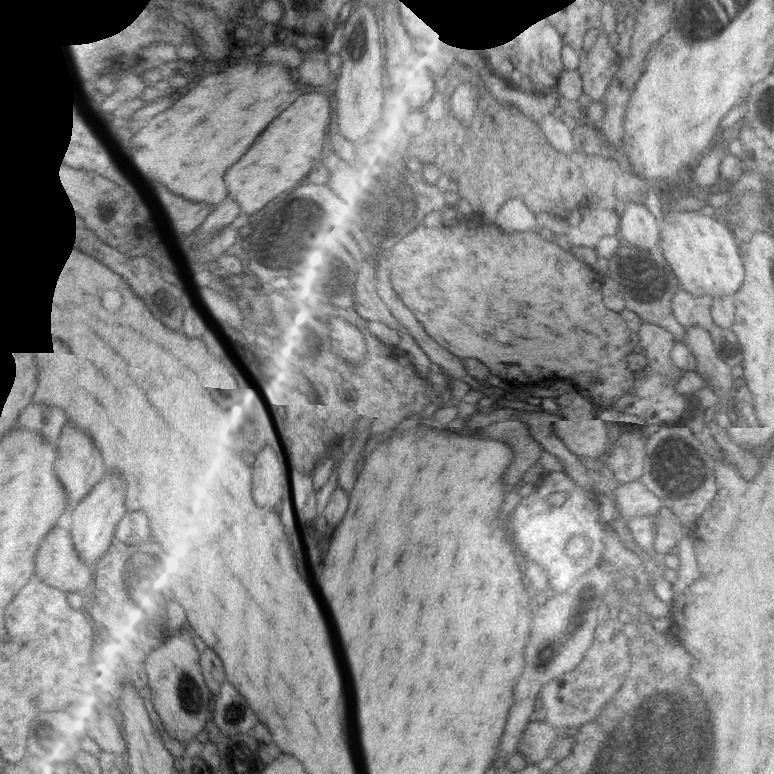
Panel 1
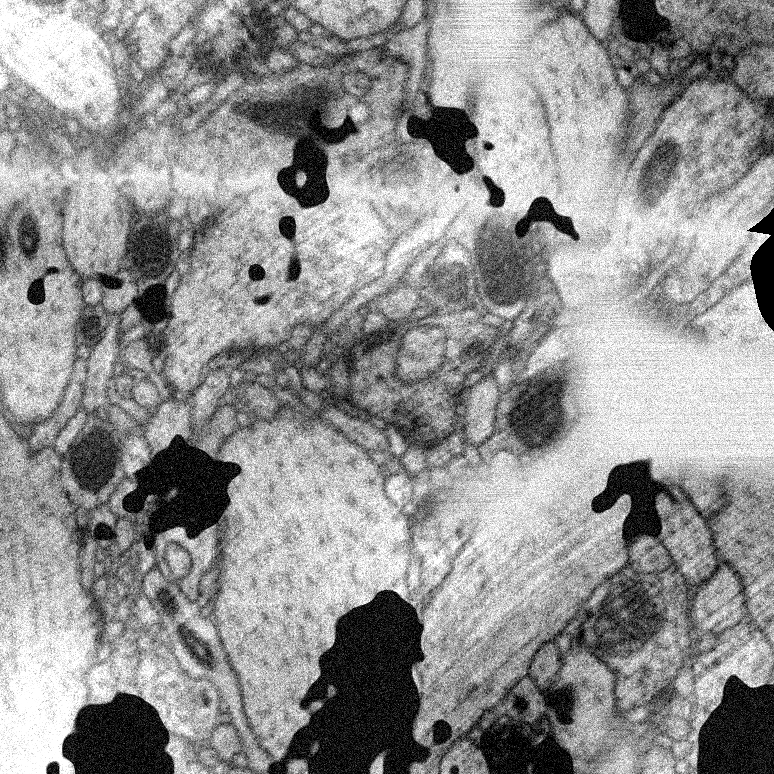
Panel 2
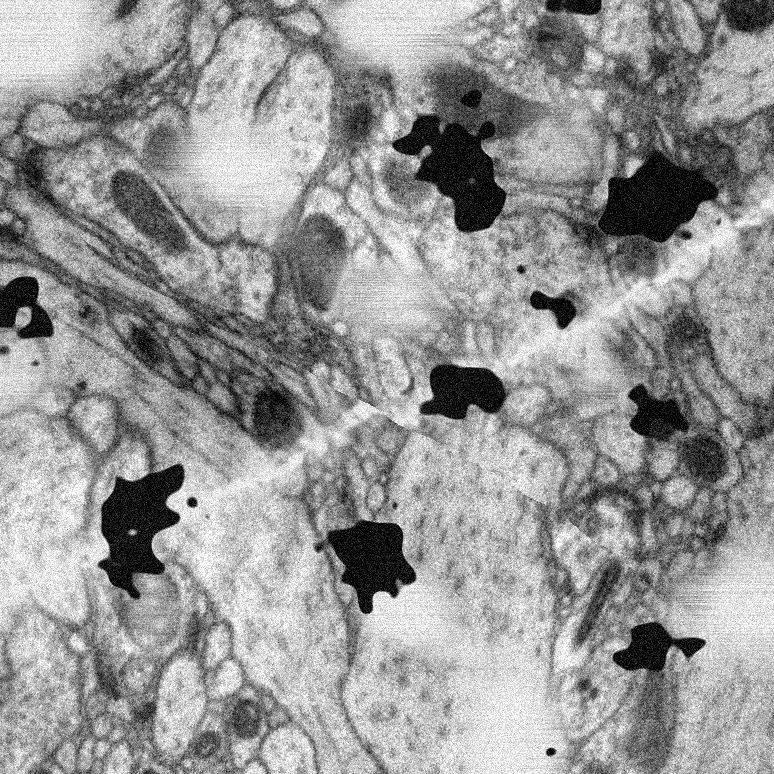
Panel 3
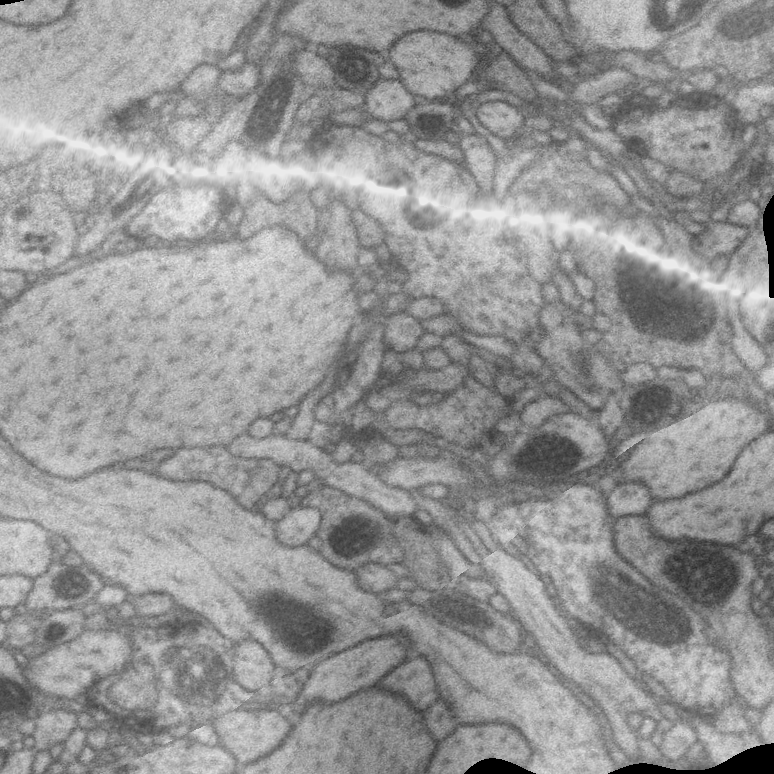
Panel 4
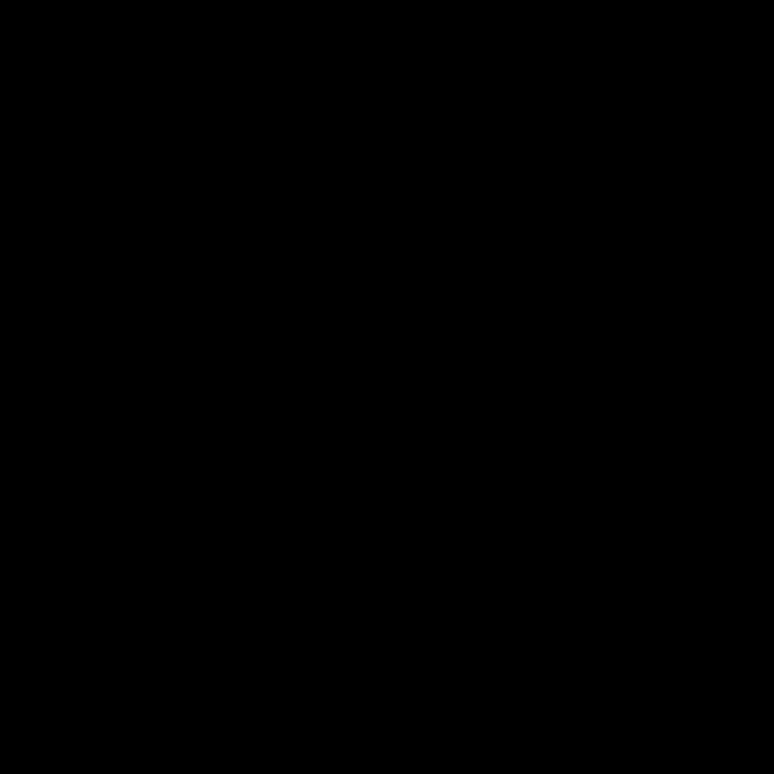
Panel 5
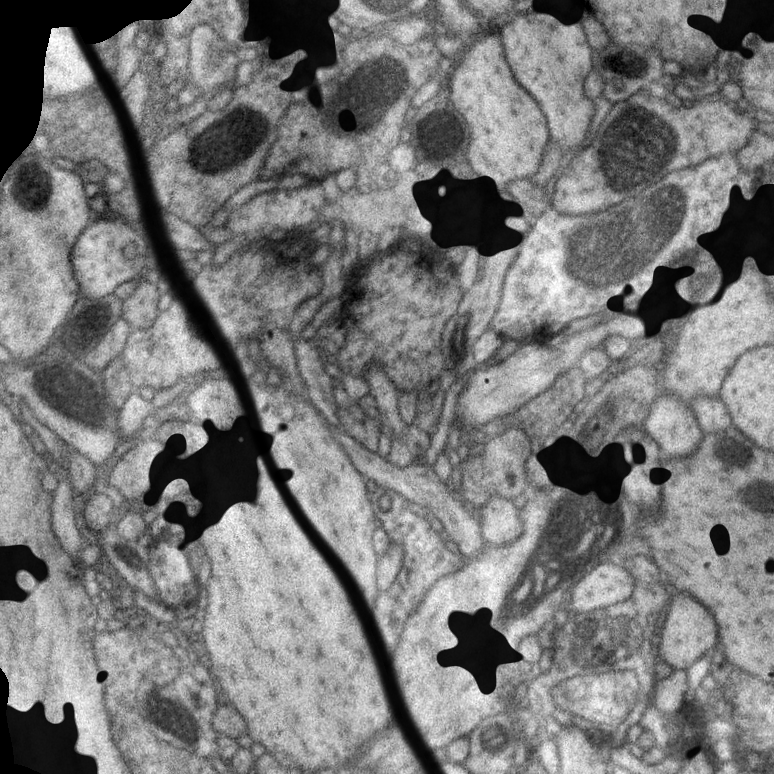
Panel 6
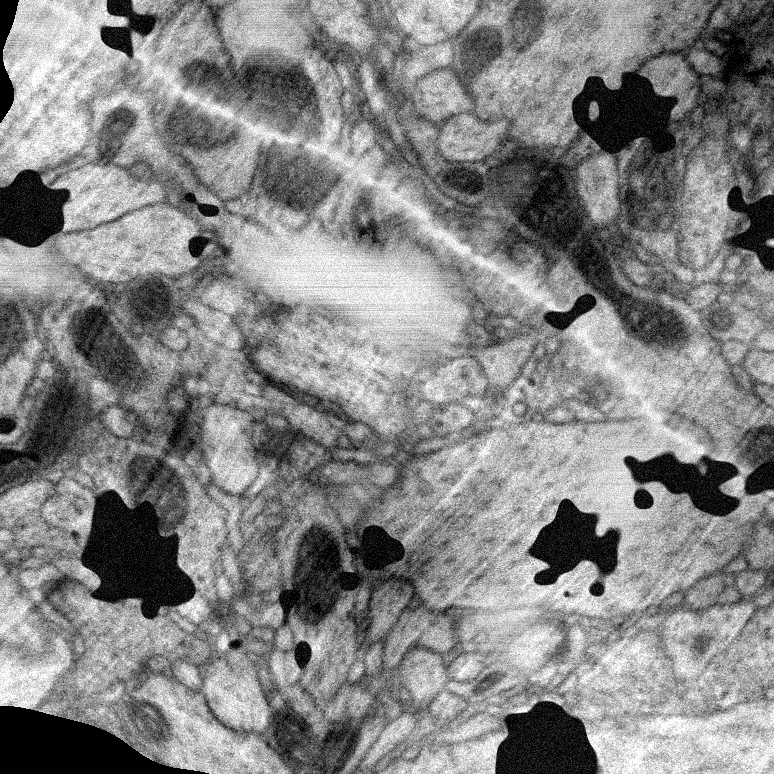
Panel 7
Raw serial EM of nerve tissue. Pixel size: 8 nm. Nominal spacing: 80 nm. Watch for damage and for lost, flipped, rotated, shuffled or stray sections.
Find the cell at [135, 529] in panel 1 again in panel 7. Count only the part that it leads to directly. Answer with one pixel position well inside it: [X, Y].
[596, 179]

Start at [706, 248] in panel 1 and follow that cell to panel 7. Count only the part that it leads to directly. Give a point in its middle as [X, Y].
[235, 696]

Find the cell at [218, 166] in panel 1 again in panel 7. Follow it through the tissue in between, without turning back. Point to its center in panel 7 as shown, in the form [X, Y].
[83, 198]

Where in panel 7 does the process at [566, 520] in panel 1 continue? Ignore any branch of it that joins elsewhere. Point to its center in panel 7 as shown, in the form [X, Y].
[532, 648]

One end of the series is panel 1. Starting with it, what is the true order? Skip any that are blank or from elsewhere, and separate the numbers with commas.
1, 2, 3, 4, 6, 7

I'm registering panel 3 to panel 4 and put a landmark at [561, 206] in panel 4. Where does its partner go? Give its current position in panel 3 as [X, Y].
[562, 157]

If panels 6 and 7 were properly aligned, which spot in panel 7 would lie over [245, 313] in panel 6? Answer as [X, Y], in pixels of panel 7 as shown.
[319, 490]

